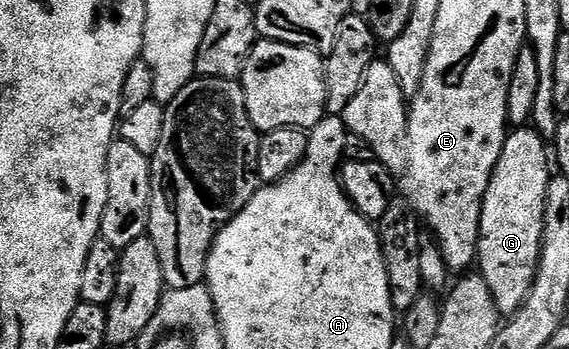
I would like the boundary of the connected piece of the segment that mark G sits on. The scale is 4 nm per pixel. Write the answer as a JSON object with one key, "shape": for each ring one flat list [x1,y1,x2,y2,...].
{"shape":[[531,125,516,126,503,142,501,157,493,169,489,189,485,189,479,222,477,271,489,285,496,309,507,317,514,315,516,308,523,303,539,263,539,249,543,244,545,193,551,176,550,169,547,169,547,159,549,163,549,147,539,132]]}

